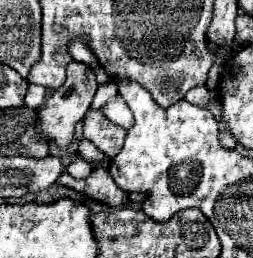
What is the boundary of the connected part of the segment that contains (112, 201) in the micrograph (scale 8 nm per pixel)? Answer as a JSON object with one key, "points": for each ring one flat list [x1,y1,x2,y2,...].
{"points":[[102,167,94,169,90,173,90,177,86,177,86,179,74,179,68,173,62,173,58,177,58,183,82,193,84,197,88,197,92,201,98,201,98,203,104,203,110,207,122,207,128,201,126,193,122,189,116,189,116,183,112,181,108,169,102,169]]}

